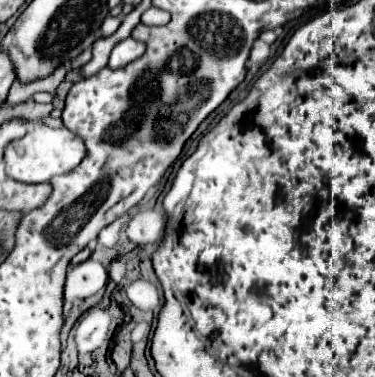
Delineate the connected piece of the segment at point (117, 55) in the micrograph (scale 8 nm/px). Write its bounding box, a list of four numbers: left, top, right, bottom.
[108,37,146,69]

